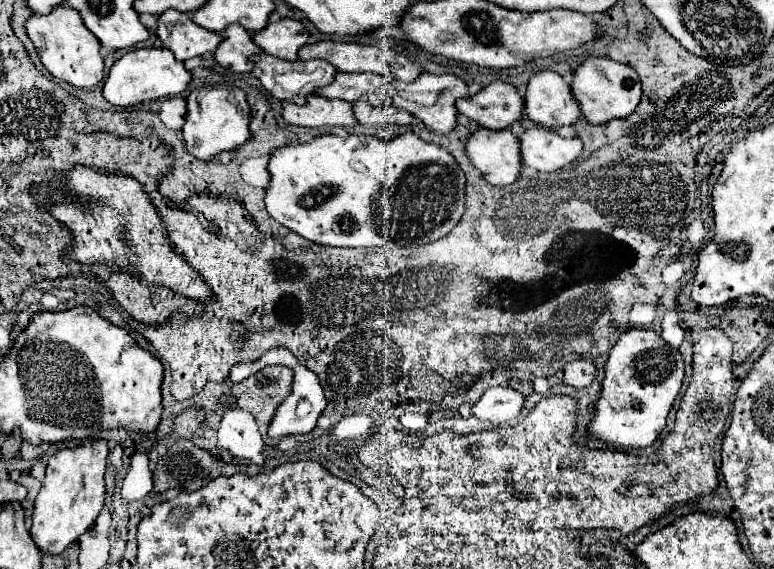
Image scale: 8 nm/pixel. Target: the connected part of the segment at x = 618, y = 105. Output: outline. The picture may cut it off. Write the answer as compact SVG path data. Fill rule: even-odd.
M589 58L575 70L575 80L571 84L575 98L579 98L581 112L589 124L607 124L613 118L627 118L635 112L641 100L641 82L631 66L619 64L611 58Z

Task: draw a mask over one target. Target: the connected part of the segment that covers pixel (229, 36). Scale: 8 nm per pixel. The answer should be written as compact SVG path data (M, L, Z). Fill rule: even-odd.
M231 24L223 32L223 42L215 50L215 60L223 68L231 68L233 72L251 72L253 70L253 60L251 56L261 54L263 50L253 42L253 34L245 30L243 26Z

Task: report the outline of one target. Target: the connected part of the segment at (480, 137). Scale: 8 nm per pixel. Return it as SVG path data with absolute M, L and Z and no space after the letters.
M479 128L467 140L467 156L493 186L509 186L521 174L519 138L511 130L493 132Z

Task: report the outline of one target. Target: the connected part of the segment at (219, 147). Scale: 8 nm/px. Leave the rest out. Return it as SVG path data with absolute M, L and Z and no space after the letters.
M233 84L195 88L187 98L187 116L183 126L187 152L203 162L213 160L221 152L231 152L251 138L249 122L251 106L241 88Z

